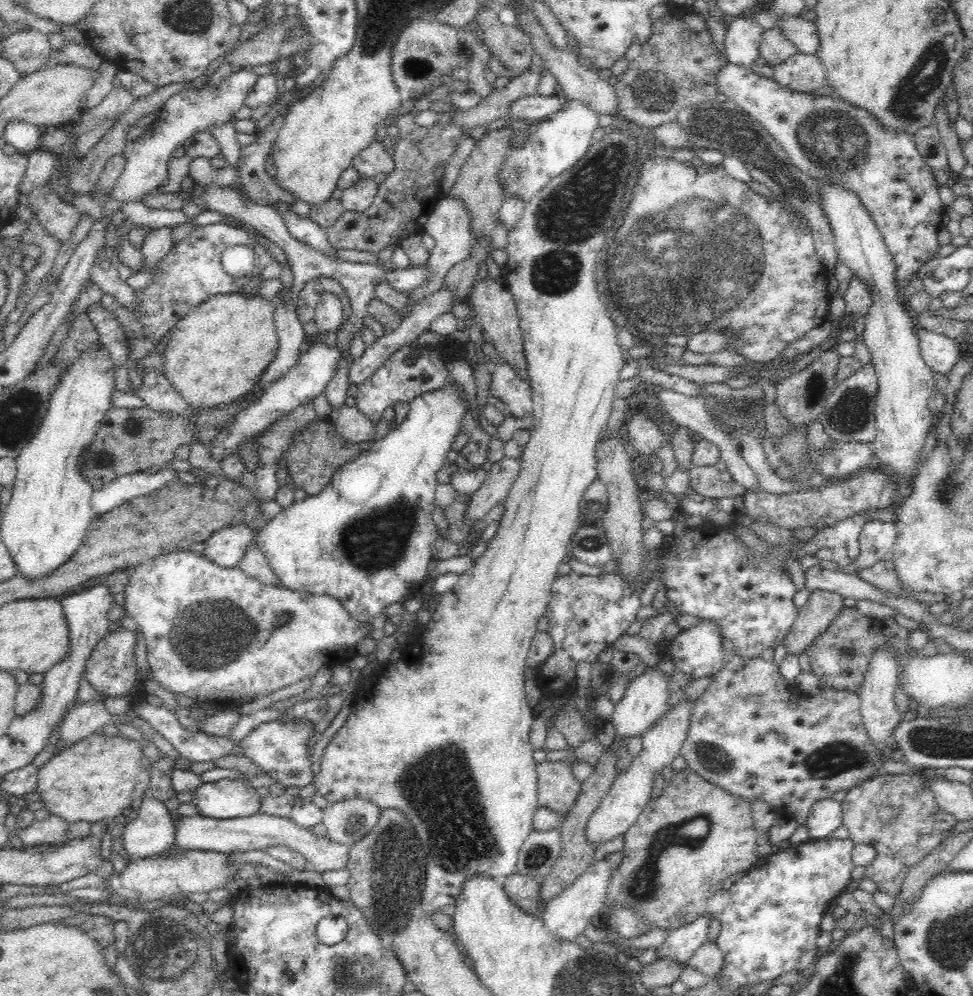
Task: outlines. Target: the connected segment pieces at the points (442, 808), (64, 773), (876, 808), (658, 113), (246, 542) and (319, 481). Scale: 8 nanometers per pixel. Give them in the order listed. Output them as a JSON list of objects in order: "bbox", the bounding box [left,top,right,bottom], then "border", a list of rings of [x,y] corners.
[{"bbox":[313,131,639,915],"border":[[[608,131],[600,142],[592,143],[584,157],[576,162],[569,170],[556,176],[525,204],[524,212],[519,218],[519,222],[510,229],[508,243],[506,244],[506,263],[501,270],[497,271],[499,279],[503,285],[513,294],[518,316],[520,317],[520,328],[524,341],[525,357],[528,364],[529,385],[533,400],[533,419],[534,424],[529,428],[531,437],[523,446],[520,455],[521,469],[505,498],[505,512],[501,517],[500,526],[493,538],[488,543],[488,548],[483,555],[475,560],[476,566],[460,575],[460,579],[442,596],[437,597],[438,608],[432,613],[432,619],[425,625],[426,632],[418,636],[418,646],[420,646],[420,656],[412,656],[412,660],[399,659],[393,663],[384,662],[378,666],[377,670],[371,675],[360,679],[360,689],[354,698],[352,711],[348,714],[345,724],[334,734],[324,748],[318,767],[319,774],[313,778],[315,792],[322,794],[327,802],[340,802],[348,798],[362,798],[368,802],[377,804],[380,808],[396,808],[413,824],[417,831],[418,838],[422,842],[424,852],[428,854],[426,862],[426,880],[424,880],[424,890],[421,898],[420,910],[430,915],[434,910],[441,910],[447,904],[453,904],[456,896],[460,894],[462,882],[472,876],[472,874],[485,874],[491,876],[493,880],[504,884],[507,878],[516,873],[516,863],[522,845],[526,842],[529,834],[535,829],[533,818],[535,812],[540,808],[537,797],[537,774],[532,757],[532,747],[528,733],[536,715],[534,708],[530,708],[524,691],[524,668],[526,659],[531,648],[533,637],[537,634],[537,622],[544,615],[546,606],[551,598],[551,587],[557,578],[557,567],[569,557],[569,542],[572,535],[578,530],[581,517],[579,510],[583,494],[586,488],[597,478],[596,472],[596,444],[604,434],[605,427],[612,410],[614,398],[614,388],[621,380],[620,373],[625,366],[625,354],[618,344],[618,326],[622,329],[633,330],[632,324],[620,308],[615,306],[612,292],[608,288],[607,268],[605,260],[608,250],[606,247],[606,236],[608,230],[616,224],[618,210],[624,204],[626,190],[631,184],[628,182],[630,176],[634,176],[639,166],[638,164],[638,139],[630,135],[628,131]]]},{"bbox":[34,733,151,824],"border":[[[93,733],[62,752],[55,751],[47,762],[38,767],[34,791],[39,794],[41,806],[50,812],[50,815],[58,815],[68,824],[82,820],[92,823],[111,817],[120,817],[126,809],[130,809],[131,802],[137,798],[140,799],[147,791],[150,772],[151,765],[144,757],[142,747],[136,741],[126,737],[106,739],[100,733]]]},{"bbox":[841,774,957,897],"border":[[[878,774],[872,776],[858,786],[848,789],[841,807],[843,810],[841,825],[848,828],[852,842],[867,844],[876,850],[875,859],[864,866],[863,876],[872,880],[877,890],[884,891],[893,897],[898,894],[906,872],[916,862],[920,862],[920,859],[924,859],[932,850],[935,850],[935,847],[950,834],[950,830],[957,822],[953,815],[942,812],[932,794],[932,789],[928,787],[928,781],[920,775]]]},{"bbox":[613,6,728,129],"border":[[[690,6],[672,7],[662,18],[652,22],[652,34],[642,45],[638,57],[630,60],[627,68],[616,77],[613,85],[618,102],[617,110],[640,127],[655,129],[662,124],[676,122],[680,110],[715,99],[717,73],[728,61],[722,51],[716,49],[704,20]]]},{"bbox":[203,524,258,568],"border":[[[230,524],[212,533],[205,540],[203,555],[214,565],[233,568],[240,565],[250,545],[256,545],[258,528],[247,524]]]},{"bbox":[276,415,362,495],"border":[[[316,415],[307,426],[298,429],[300,432],[292,436],[292,442],[284,448],[276,464],[281,460],[285,462],[286,470],[295,488],[304,490],[308,495],[318,494],[328,484],[334,470],[338,470],[344,462],[348,462],[351,458],[358,457],[362,450],[358,443],[344,440],[338,434],[333,417],[320,418]]]}]

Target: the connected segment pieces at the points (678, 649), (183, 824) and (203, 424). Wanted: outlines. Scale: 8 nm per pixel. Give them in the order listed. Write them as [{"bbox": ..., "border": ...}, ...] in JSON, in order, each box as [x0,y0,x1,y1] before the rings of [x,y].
[{"bbox":[660,619,723,678],"border":[[[702,619],[681,631],[660,653],[672,657],[677,670],[693,678],[702,678],[714,675],[723,667],[723,639],[720,625]]]},{"bbox":[172,812,348,873],"border":[[[258,812],[252,816],[234,819],[208,818],[200,814],[195,816],[175,815],[172,821],[174,821],[174,827],[176,827],[176,832],[174,832],[174,849],[199,849],[231,854],[235,852],[263,851],[275,845],[284,846],[304,855],[307,862],[310,862],[314,870],[319,873],[324,872],[324,870],[338,870],[338,868],[344,868],[346,862],[348,862],[348,846],[338,844],[328,837],[319,838],[308,829],[298,826],[289,816],[270,816],[264,812]]]},{"bbox":[79,390,261,489],"border":[[[254,390],[240,396],[234,402],[218,404],[212,408],[192,407],[192,418],[183,414],[158,412],[148,407],[112,407],[104,417],[94,440],[79,460],[84,478],[94,489],[102,488],[119,476],[145,471],[147,468],[161,469],[168,466],[180,446],[200,443],[208,446],[215,436],[233,419],[233,416],[253,403],[261,395]]]}]

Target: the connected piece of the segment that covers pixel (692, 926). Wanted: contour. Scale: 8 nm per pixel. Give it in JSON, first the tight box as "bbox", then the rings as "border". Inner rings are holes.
{"bbox":[657,914,714,962],"border":[[[702,914],[696,920],[668,932],[665,941],[657,949],[660,958],[676,962],[689,962],[690,956],[707,941],[710,920],[714,916]]]}

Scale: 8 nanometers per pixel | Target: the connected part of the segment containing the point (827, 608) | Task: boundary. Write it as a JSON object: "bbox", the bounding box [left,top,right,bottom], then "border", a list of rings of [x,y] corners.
{"bbox":[785,591,844,656],"border":[[[812,591],[808,604],[798,609],[796,621],[785,638],[787,652],[798,656],[804,653],[806,648],[829,628],[844,608],[844,598],[836,592]]]}

